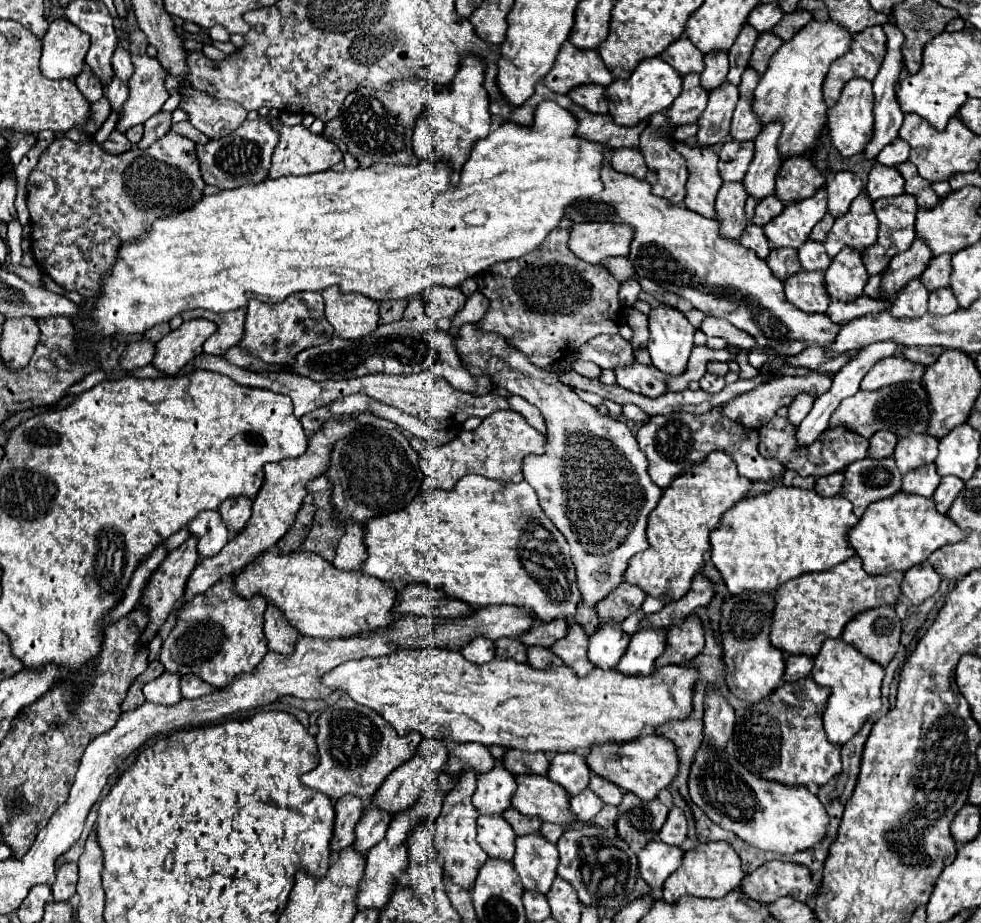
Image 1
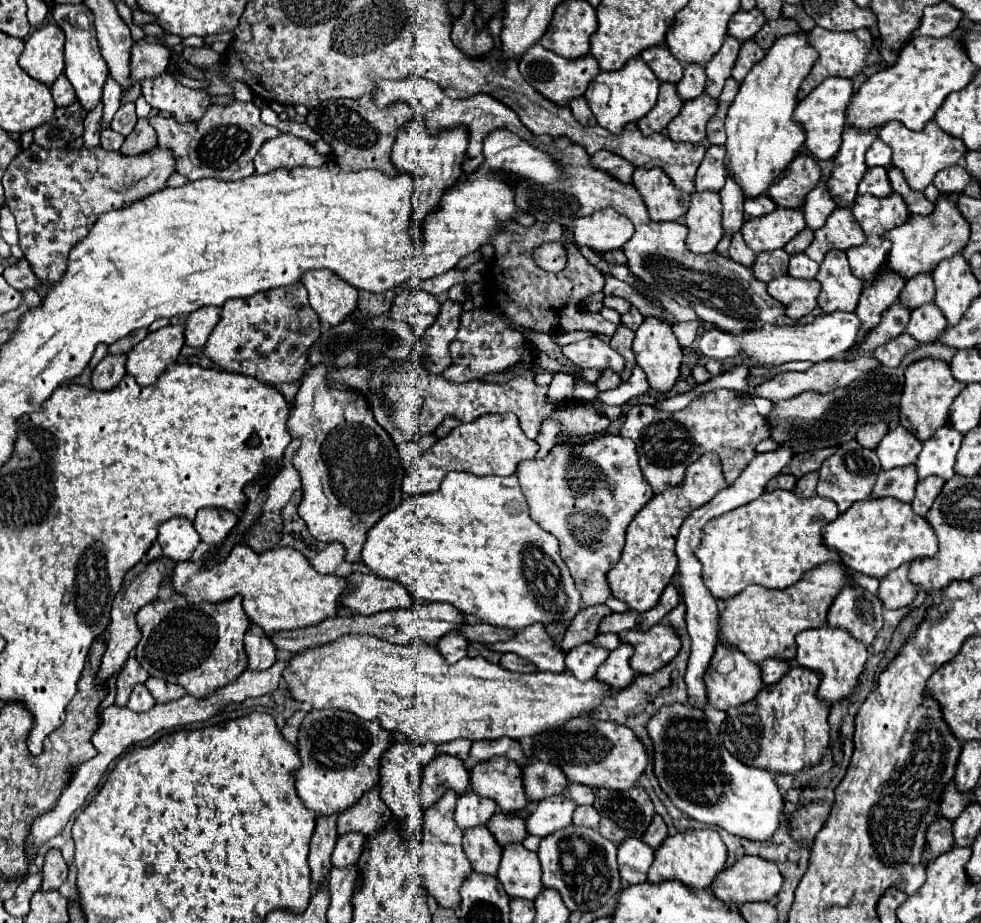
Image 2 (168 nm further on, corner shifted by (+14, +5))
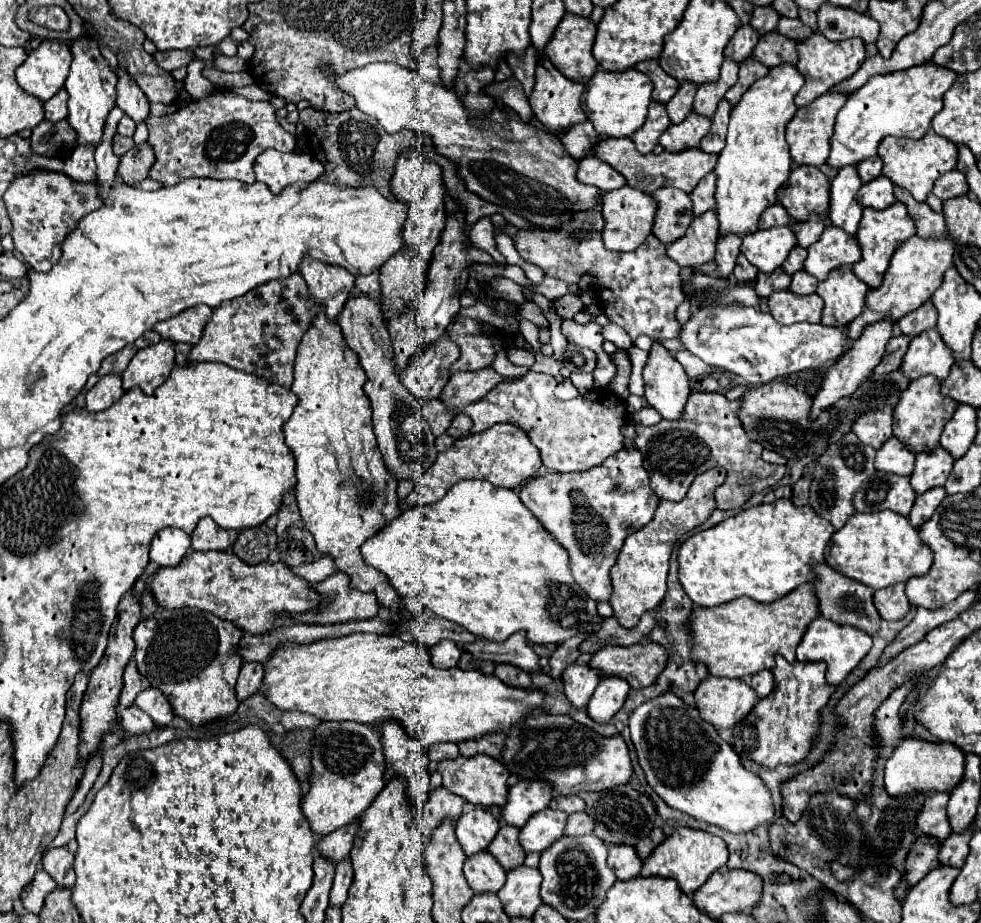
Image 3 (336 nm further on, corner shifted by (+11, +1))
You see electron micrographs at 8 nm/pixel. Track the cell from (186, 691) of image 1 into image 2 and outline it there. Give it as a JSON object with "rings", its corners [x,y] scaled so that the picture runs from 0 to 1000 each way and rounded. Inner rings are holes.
{"rings":[[[152,735],[148,743],[158,754],[160,761],[174,761],[189,754],[189,748],[182,741],[172,741],[170,737],[164,737],[164,735]]]}

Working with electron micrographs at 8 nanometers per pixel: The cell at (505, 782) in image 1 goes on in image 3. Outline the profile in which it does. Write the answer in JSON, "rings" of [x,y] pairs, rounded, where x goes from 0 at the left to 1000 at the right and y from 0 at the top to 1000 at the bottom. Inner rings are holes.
{"rings":[[[485,873],[481,880],[471,882],[465,888],[465,908],[475,927],[479,930],[487,923],[497,921],[497,914],[504,910],[508,897],[508,888],[493,875]]]}

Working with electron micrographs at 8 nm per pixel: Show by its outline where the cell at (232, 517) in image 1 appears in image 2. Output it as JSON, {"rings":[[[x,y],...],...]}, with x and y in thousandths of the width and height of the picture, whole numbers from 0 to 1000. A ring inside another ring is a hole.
{"rings":[[[207,550],[201,555],[197,568],[207,587],[221,592],[238,574],[238,570],[242,568],[242,559],[238,555],[229,555],[229,550]]]}

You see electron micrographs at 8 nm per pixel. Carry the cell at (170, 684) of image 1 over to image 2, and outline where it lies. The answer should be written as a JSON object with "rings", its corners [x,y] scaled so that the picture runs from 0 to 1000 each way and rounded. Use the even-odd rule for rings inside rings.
{"rings":[[[140,741],[140,745],[136,745],[136,750],[134,750],[134,758],[131,758],[129,767],[138,769],[138,771],[148,771],[156,765],[158,765],[158,758],[156,758],[156,754],[152,754],[152,748],[148,748],[146,741]]]}

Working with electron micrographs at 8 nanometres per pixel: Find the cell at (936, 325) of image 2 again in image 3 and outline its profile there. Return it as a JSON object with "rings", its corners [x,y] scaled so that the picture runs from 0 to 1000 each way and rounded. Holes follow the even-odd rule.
{"rings":[[[952,355],[930,366],[917,401],[926,412],[934,412],[944,405],[950,405],[956,412],[962,412],[970,394],[972,394],[970,381],[966,381],[956,358]]]}

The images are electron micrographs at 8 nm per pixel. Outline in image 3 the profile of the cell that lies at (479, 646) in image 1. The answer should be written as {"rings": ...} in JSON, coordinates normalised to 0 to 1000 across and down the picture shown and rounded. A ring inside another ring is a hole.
{"rings":[[[451,693],[446,698],[442,698],[438,704],[438,717],[444,724],[463,724],[467,719],[469,713],[469,702],[461,696],[461,693]]]}

